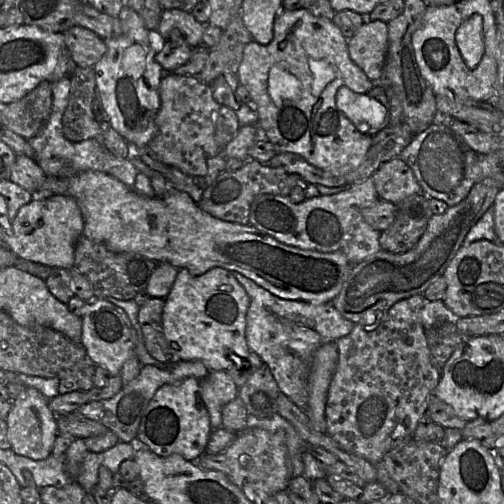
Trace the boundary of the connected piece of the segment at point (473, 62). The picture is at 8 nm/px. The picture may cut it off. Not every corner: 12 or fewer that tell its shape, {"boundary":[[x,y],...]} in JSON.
{"boundary":[[482,16],[458,27],[455,39],[466,65],[476,68],[485,52]]}

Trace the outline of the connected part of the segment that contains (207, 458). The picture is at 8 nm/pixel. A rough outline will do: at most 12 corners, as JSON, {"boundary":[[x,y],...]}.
{"boundary":[[246,428],[197,464],[274,496],[291,480],[283,431]]}

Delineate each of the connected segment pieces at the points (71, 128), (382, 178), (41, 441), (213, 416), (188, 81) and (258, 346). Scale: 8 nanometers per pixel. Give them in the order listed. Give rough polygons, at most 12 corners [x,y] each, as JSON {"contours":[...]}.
{"contours":[[[72,67],[63,136],[95,138],[103,146],[93,112],[93,67]],[[399,157],[371,176],[380,200],[397,204],[423,194]],[[25,387],[4,419],[10,449],[42,460],[58,435],[48,399]],[[210,371],[201,394],[212,429],[222,427],[222,409],[238,387],[227,371]],[[165,72],[156,133],[165,165],[204,177],[222,154],[210,84]],[[233,272],[250,297],[246,340],[307,412],[318,347],[355,323],[331,303],[275,296]]]}

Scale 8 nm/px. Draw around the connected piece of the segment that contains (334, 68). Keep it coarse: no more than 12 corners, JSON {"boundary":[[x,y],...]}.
{"boundary":[[281,9],[236,76],[262,135],[331,173],[372,136],[337,108],[375,85],[332,20]]}

